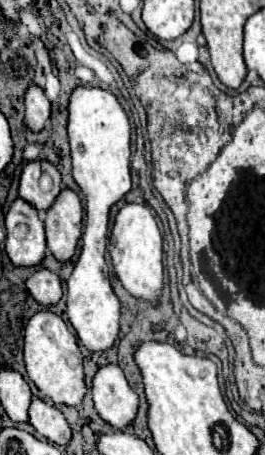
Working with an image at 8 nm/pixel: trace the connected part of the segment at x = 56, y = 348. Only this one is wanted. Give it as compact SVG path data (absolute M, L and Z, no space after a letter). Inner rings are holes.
M37 312L25 326L25 364L27 374L35 386L51 398L57 406L81 406L87 384L83 372L83 354L79 350L75 334L53 312Z

